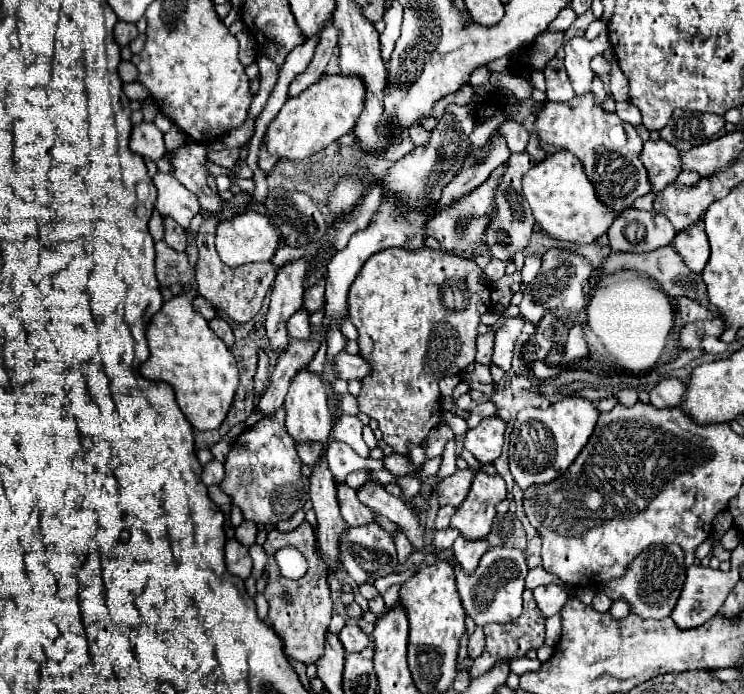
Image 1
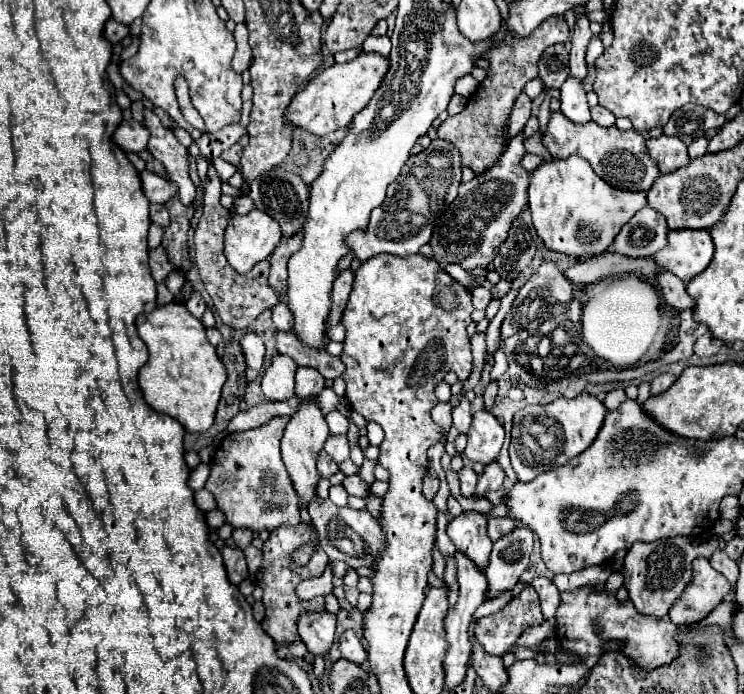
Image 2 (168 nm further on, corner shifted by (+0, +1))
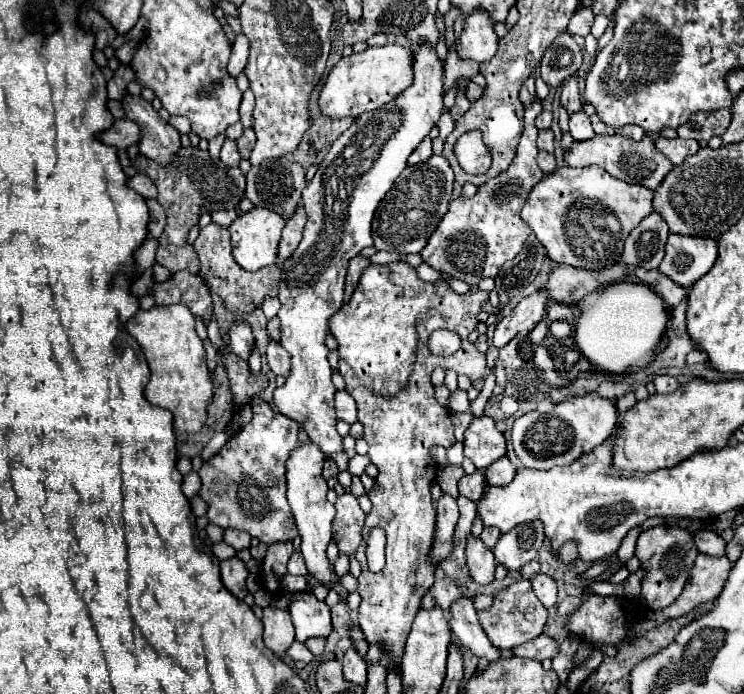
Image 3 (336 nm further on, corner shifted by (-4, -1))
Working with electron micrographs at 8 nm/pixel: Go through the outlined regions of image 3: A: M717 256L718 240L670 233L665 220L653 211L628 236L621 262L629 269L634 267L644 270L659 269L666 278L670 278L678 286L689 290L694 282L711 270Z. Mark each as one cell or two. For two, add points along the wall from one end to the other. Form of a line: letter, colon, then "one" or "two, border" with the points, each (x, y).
A: two, border (669, 232), (664, 246), (664, 255), (657, 266), (658, 268)

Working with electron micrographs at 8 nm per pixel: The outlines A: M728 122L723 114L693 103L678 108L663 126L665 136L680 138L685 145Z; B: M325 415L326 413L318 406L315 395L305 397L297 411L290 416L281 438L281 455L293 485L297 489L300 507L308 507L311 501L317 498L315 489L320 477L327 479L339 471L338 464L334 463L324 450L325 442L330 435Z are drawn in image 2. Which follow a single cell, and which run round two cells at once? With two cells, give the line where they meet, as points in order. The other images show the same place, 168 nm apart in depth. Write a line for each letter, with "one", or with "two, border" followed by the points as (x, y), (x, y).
A: one
B: two, border (323, 449), (318, 452), (315, 461), (315, 468), (319, 477)

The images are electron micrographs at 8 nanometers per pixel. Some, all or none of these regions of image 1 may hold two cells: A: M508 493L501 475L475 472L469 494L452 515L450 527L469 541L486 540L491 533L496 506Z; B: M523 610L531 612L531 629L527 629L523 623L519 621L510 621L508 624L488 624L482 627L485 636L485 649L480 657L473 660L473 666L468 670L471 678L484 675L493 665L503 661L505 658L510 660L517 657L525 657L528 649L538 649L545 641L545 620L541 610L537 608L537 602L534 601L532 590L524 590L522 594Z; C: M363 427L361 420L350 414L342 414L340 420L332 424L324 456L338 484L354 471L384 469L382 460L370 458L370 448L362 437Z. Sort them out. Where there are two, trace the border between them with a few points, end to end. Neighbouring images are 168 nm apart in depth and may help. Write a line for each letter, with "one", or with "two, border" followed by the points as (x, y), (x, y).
A: one
B: one
C: two, border (330, 440), (334, 439), (345, 442), (361, 456), (369, 458)

